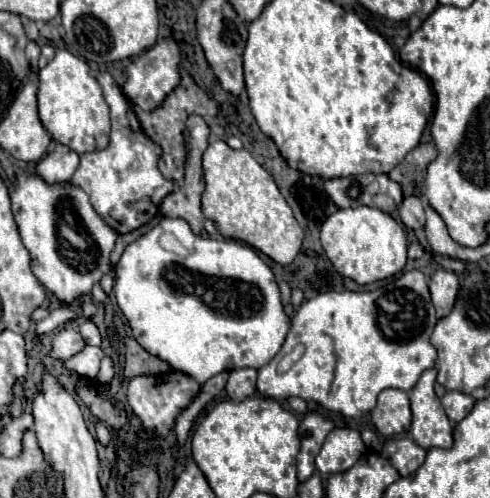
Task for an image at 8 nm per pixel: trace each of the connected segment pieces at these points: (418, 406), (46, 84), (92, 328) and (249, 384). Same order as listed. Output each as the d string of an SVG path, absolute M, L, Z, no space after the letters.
M435 368L423 372L415 388L409 390L411 412L413 412L411 436L425 450L453 446L453 424L449 422L433 390L435 376L437 376Z
M57 50L55 58L39 70L37 98L41 124L51 132L53 140L69 146L77 154L105 150L109 146L109 106L83 58L73 56L69 50Z
M85 320L85 322L79 326L79 332L81 332L81 336L85 338L87 344L93 344L93 346L99 346L99 344L101 344L101 334L99 334L97 326L95 326L91 320Z
M239 368L229 372L227 382L227 396L235 402L243 402L245 398L251 398L257 394L257 370L255 368Z

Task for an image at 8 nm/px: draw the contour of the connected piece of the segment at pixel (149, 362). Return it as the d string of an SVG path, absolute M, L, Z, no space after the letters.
M125 338L125 346L127 346L127 356L125 356L125 376L127 378L141 376L141 374L163 374L171 370L167 362L159 360L157 356L151 356L133 338Z

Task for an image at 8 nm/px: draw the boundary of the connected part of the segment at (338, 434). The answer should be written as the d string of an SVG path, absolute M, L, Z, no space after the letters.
M333 428L321 452L315 458L315 466L321 474L335 474L349 470L359 456L366 453L366 446L361 440L361 434L353 428Z

